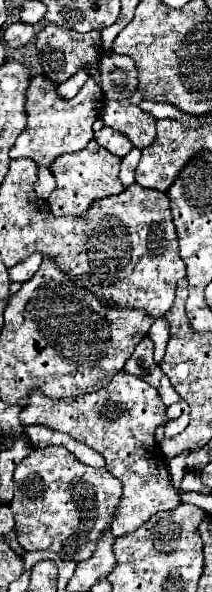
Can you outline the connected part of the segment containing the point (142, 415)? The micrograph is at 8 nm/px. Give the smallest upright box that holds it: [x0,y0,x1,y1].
[20,372,180,538]

